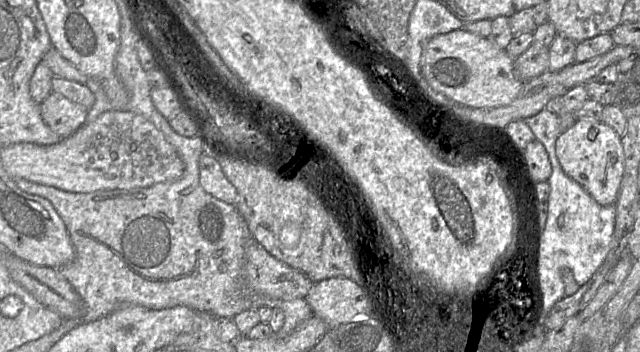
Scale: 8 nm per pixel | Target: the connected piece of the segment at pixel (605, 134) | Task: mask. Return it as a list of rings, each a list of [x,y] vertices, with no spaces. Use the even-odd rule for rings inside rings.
[[[580,118],[556,141],[556,155],[563,171],[579,183],[600,205],[615,204],[624,174],[622,138],[602,121]]]

